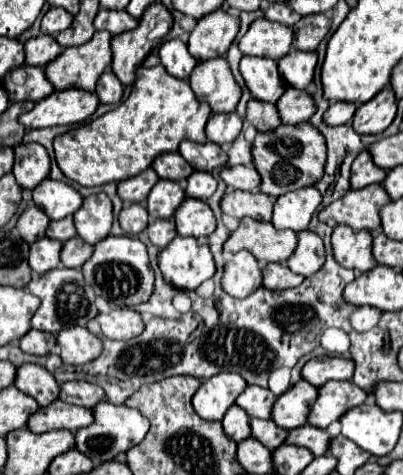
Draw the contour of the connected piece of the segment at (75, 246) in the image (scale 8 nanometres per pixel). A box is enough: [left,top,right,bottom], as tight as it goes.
[61,236,93,268]

